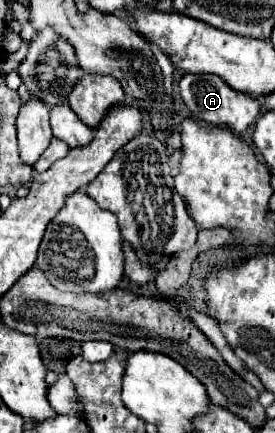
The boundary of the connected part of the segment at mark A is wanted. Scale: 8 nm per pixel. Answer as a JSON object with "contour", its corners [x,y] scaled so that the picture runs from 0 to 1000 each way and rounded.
{"contour":[[[673,171],[651,189],[651,208],[658,208],[658,226],[673,245],[687,249],[709,277],[833,296],[847,305],[884,305],[891,296],[927,286],[927,277],[942,273],[942,231],[905,217],[855,212],[782,171]]]}

